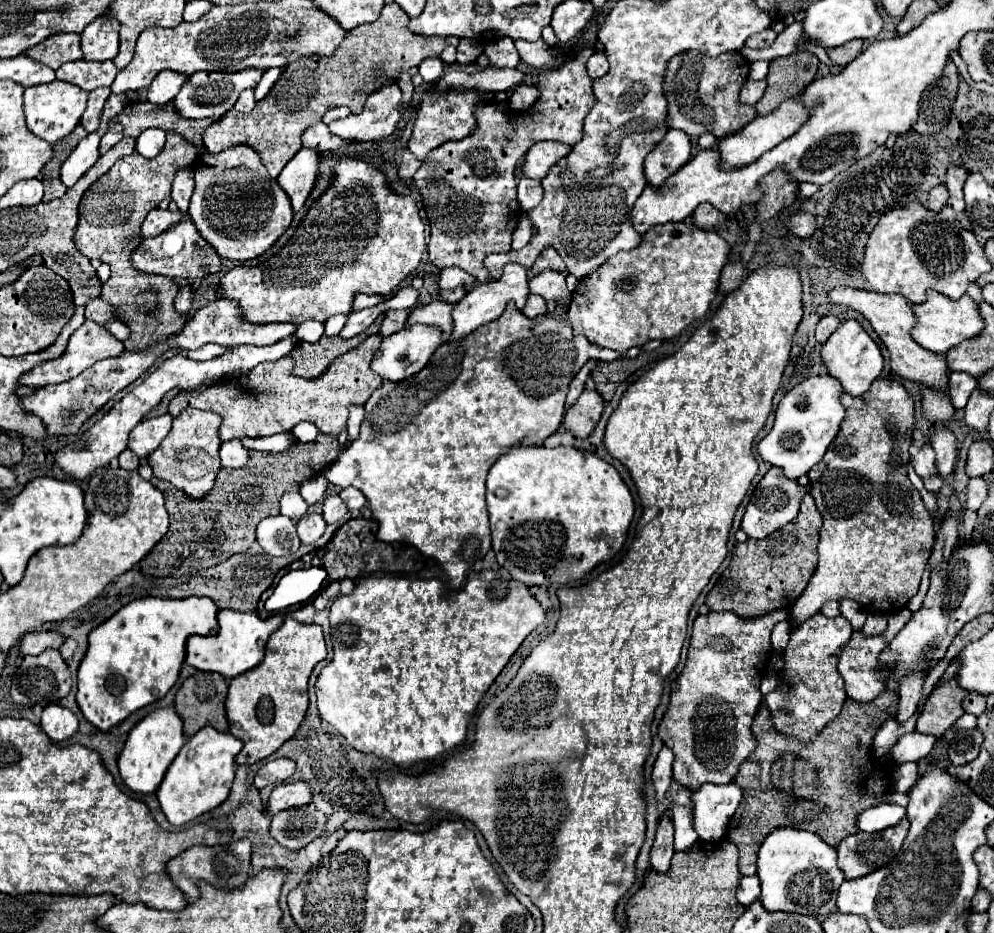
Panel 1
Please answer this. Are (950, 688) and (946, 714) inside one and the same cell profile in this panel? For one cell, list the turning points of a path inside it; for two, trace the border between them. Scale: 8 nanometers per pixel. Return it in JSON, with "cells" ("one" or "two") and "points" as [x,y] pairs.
{"cells":"one","points":[[938,701]]}

